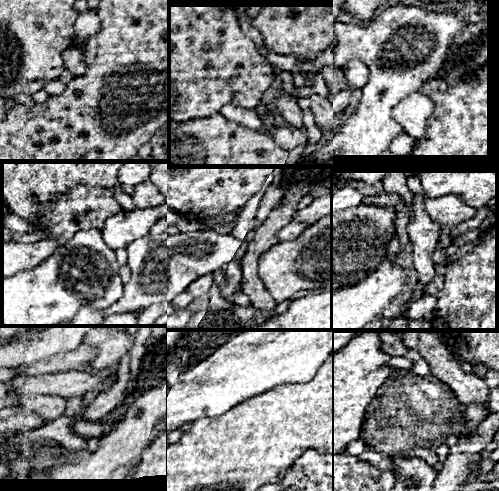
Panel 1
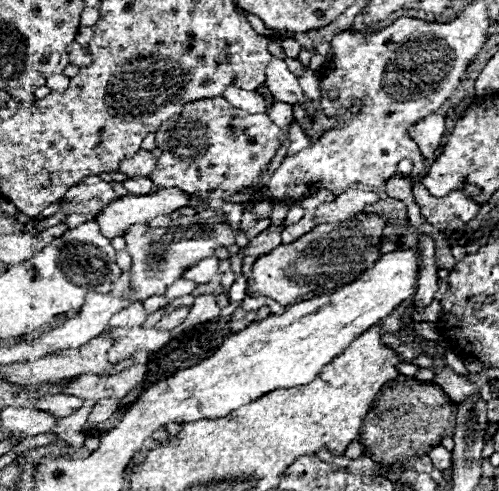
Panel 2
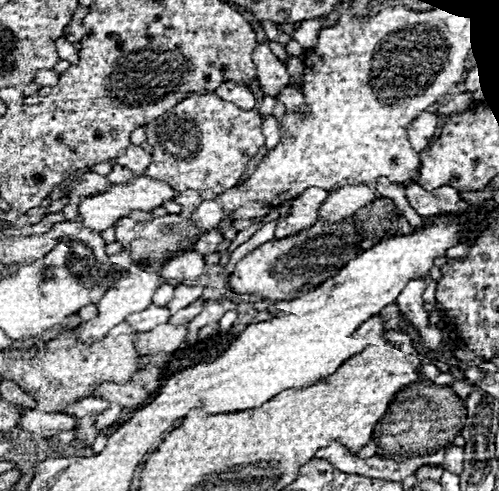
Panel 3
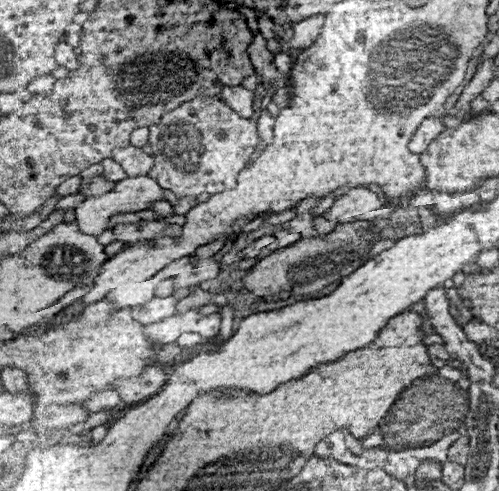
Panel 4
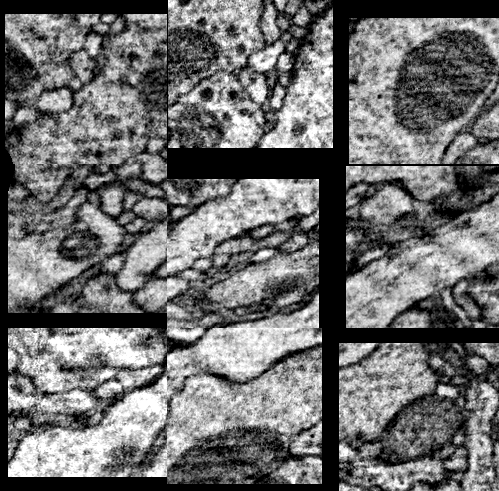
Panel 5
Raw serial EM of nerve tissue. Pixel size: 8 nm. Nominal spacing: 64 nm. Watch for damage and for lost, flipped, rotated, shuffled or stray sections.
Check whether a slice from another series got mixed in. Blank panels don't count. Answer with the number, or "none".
none

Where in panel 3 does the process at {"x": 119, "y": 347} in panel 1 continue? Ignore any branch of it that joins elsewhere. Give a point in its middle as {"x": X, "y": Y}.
{"x": 164, "y": 338}

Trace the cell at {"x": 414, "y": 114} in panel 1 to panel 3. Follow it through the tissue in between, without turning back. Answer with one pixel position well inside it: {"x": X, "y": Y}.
{"x": 421, "y": 134}

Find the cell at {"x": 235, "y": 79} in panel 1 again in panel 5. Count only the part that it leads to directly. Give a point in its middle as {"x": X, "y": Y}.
{"x": 175, "y": 26}

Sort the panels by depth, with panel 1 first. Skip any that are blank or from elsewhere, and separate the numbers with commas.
1, 2, 3, 4, 5

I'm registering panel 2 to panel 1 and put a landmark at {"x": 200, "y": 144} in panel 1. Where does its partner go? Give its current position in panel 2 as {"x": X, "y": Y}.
{"x": 200, "y": 126}

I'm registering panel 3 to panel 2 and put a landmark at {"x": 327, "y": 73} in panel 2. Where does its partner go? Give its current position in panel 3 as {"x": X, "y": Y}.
{"x": 317, "y": 70}

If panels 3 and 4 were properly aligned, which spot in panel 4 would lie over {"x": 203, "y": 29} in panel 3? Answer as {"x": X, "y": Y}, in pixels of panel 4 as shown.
{"x": 201, "y": 34}

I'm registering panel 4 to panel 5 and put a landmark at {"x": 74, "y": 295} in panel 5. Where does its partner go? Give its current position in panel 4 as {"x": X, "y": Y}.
{"x": 79, "y": 308}

